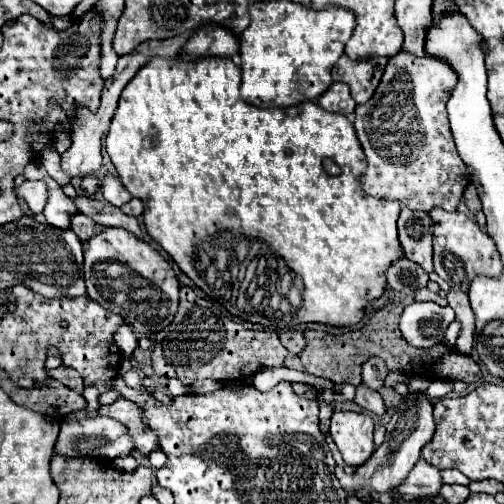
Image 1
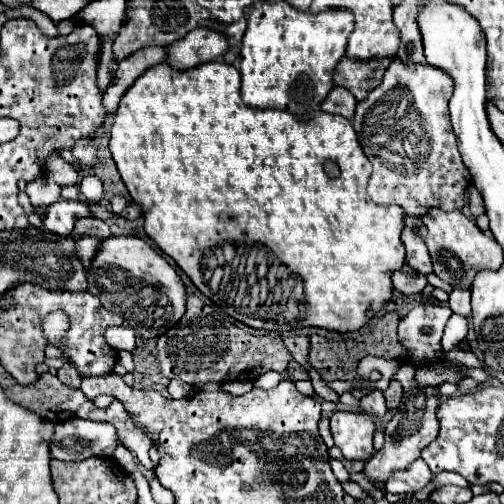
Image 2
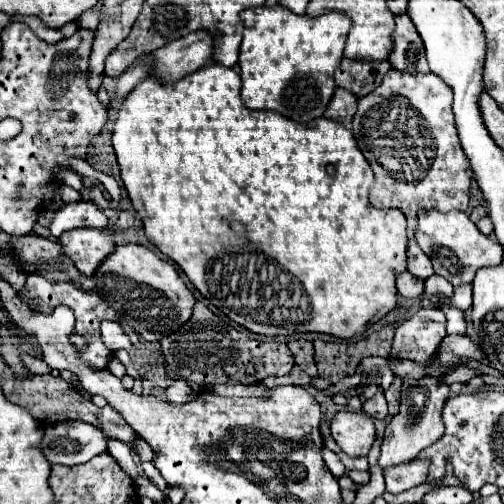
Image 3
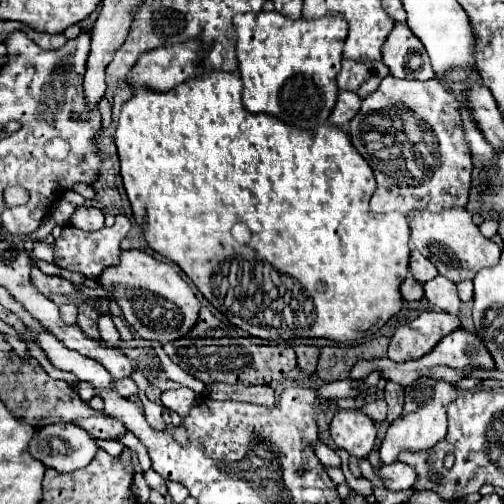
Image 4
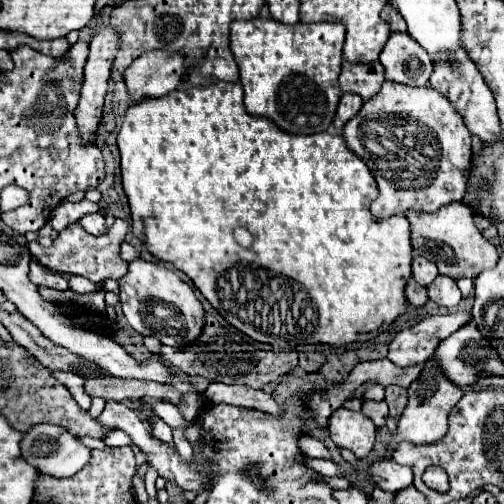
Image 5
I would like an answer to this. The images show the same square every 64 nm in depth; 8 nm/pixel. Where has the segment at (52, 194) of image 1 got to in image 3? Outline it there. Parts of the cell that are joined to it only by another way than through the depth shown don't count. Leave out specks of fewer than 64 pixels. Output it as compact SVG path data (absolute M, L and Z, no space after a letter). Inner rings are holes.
M80 200L80 202L68 202L62 204L56 212L54 218L48 226L50 234L60 238L64 232L74 230L74 228L82 228L82 226L90 226L90 228L102 228L108 226L106 216L98 210L96 204L88 202L88 200Z

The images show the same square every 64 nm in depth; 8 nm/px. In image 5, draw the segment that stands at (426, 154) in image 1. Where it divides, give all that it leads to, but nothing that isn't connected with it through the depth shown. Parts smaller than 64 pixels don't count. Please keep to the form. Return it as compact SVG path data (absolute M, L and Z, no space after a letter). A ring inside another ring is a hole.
M386 80L380 92L364 102L360 114L356 114L344 126L342 136L348 148L366 162L366 166L370 168L372 176L378 182L380 194L370 206L376 218L388 218L392 214L402 214L408 210L436 212L440 206L464 200L468 166L472 160L472 154L470 154L472 134L464 126L464 120L460 118L454 104L436 88L432 86L418 88L418 86Z

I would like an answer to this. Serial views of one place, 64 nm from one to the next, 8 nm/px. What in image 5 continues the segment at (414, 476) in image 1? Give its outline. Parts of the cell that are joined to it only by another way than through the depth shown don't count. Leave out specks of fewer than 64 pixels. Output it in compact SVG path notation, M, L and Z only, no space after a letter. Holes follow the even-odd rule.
M394 460L374 462L368 472L372 482L388 492L400 492L412 484L412 470Z

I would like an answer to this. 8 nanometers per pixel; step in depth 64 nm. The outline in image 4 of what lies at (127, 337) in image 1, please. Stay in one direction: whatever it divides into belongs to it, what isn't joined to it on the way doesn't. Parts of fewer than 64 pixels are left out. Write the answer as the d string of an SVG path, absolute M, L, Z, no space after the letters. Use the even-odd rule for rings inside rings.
M100 316L98 330L100 330L100 336L102 336L104 344L112 344L114 348L122 348L124 340L120 338L120 334L118 334L118 330L116 330L116 326L114 326L110 316Z

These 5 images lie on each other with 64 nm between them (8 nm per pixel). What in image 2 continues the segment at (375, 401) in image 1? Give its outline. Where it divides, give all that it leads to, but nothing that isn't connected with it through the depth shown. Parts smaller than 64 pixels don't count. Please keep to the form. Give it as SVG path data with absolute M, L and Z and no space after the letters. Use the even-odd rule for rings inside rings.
M374 390L374 392L368 392L360 398L360 408L372 416L378 416L382 418L386 414L386 402L384 402L384 396L380 390Z

